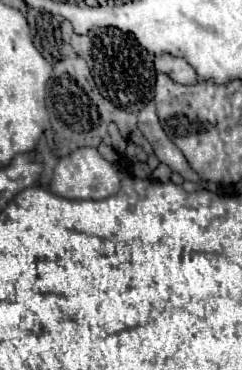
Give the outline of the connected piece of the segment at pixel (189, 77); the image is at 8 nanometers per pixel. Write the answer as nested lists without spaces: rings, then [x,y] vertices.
[[[157,56],[155,58],[155,70],[167,74],[173,82],[193,86],[199,82],[195,70],[183,60],[183,58],[173,58],[173,56]]]

